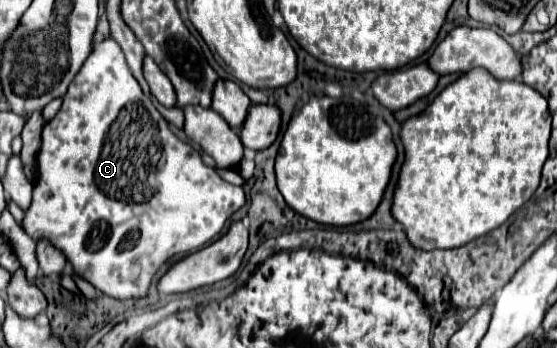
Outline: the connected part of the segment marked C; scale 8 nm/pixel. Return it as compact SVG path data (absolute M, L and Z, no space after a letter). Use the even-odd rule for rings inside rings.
M106 38L104 42L100 42L98 46L94 46L92 54L88 56L88 62L84 62L80 74L76 74L76 78L72 80L72 86L68 86L68 92L64 96L62 108L58 110L58 114L44 126L42 130L42 148L38 152L38 180L34 186L34 196L32 196L32 204L26 210L24 216L24 230L28 236L32 236L34 240L38 238L48 238L54 246L58 246L60 250L64 250L68 262L74 266L76 274L80 274L82 278L86 278L96 290L112 296L112 298L138 298L138 296L146 296L146 290L150 284L156 282L158 274L176 258L176 256L184 256L190 252L196 252L200 248L204 248L208 242L216 240L226 222L230 220L230 216L244 204L244 192L240 186L228 184L224 182L214 168L206 166L204 160L200 158L200 154L186 142L178 140L170 130L168 130L168 122L160 116L160 112L152 106L150 98L142 92L140 84L136 82L136 78L132 76L132 72L128 70L128 64L124 62L124 52L120 50L120 46L116 46L116 42L112 38ZM138 268L138 276L132 276L132 270Z

